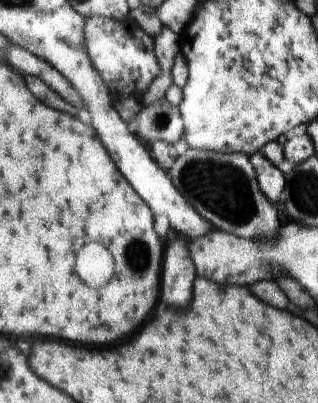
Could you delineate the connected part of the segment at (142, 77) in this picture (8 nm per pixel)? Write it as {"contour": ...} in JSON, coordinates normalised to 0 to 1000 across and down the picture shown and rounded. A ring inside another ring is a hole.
{"contour":[[[330,40],[277,42],[264,57],[264,104],[277,144],[289,169],[324,194],[340,223],[371,228],[384,238],[418,238],[440,251],[450,268],[465,263],[453,258],[450,243],[465,228],[472,206],[509,184],[491,136],[484,136],[484,94],[465,87],[431,55],[403,42],[384,50],[365,50]]]}

